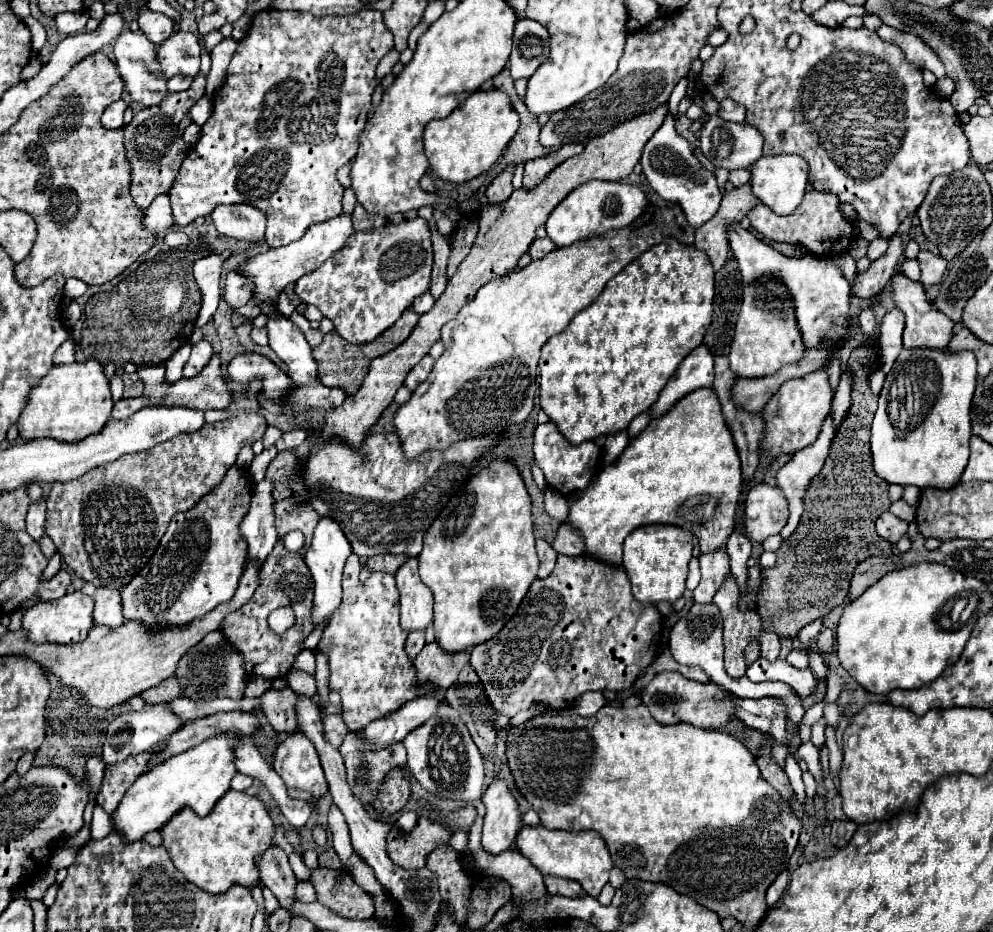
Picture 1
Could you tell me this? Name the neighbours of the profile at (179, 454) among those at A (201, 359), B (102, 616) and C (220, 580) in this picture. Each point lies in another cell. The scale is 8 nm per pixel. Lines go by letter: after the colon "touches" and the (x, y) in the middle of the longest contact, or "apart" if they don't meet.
A: apart
B: touches (101, 586)
C: touches (169, 523)

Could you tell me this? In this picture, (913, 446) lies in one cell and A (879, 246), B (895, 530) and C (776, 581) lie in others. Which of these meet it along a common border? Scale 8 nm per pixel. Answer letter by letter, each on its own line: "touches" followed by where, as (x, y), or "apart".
A: apart
B: apart
C: touches (870, 446)

